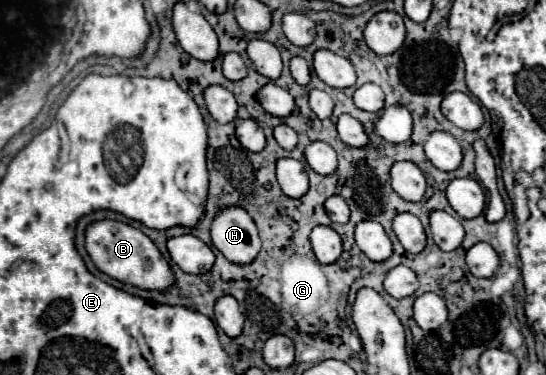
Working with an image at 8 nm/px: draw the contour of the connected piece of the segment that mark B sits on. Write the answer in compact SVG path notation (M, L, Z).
M102 219L102 221L90 223L86 227L86 251L102 273L106 273L122 283L136 285L142 289L158 289L158 291L164 291L174 283L170 265L162 257L158 247L152 243L152 239L128 223L112 221L112 219Z

